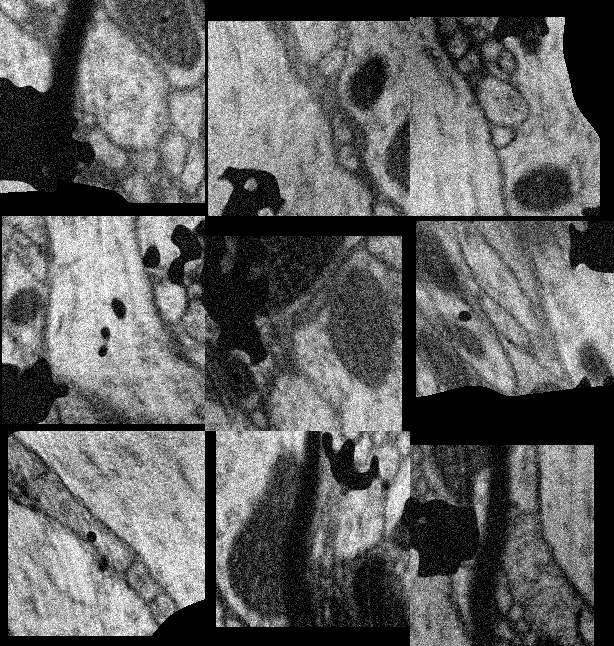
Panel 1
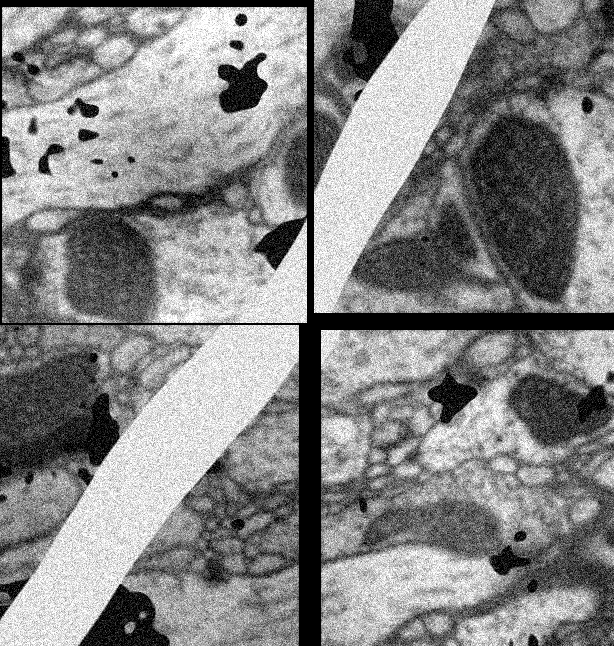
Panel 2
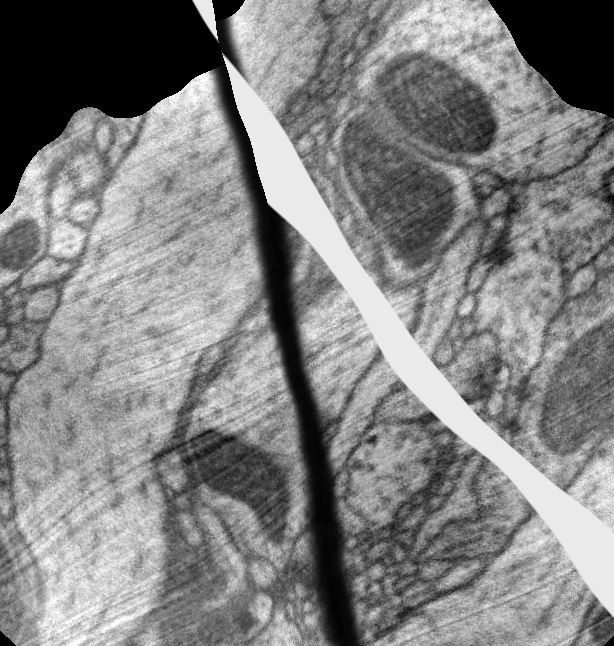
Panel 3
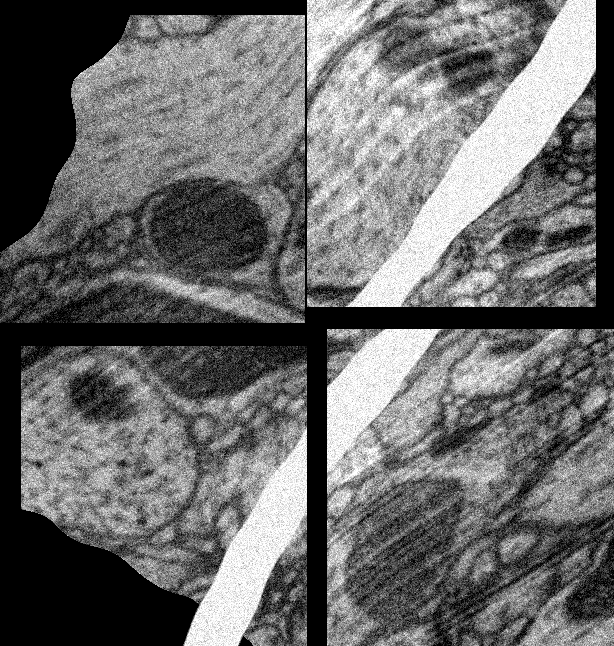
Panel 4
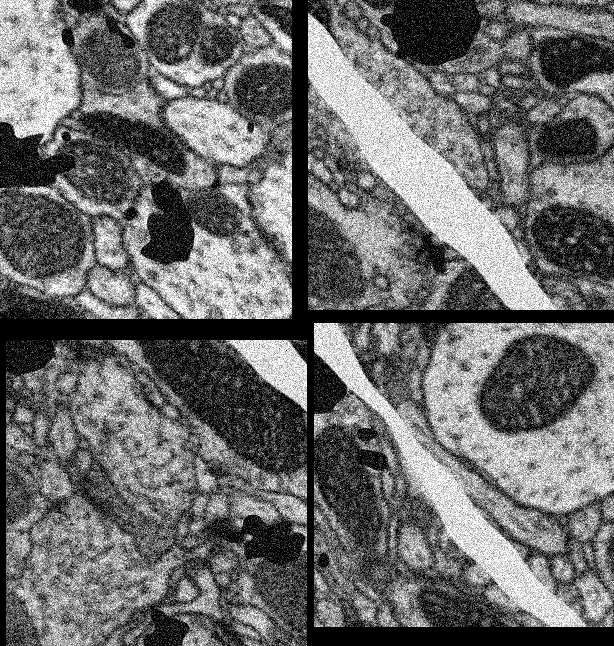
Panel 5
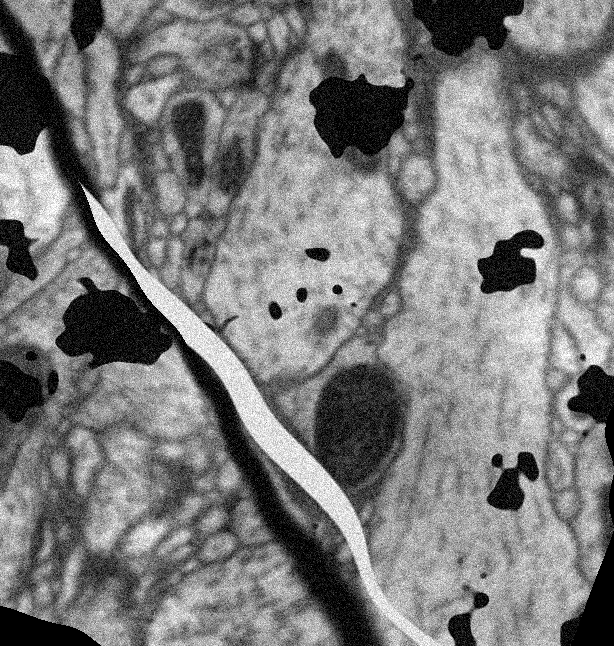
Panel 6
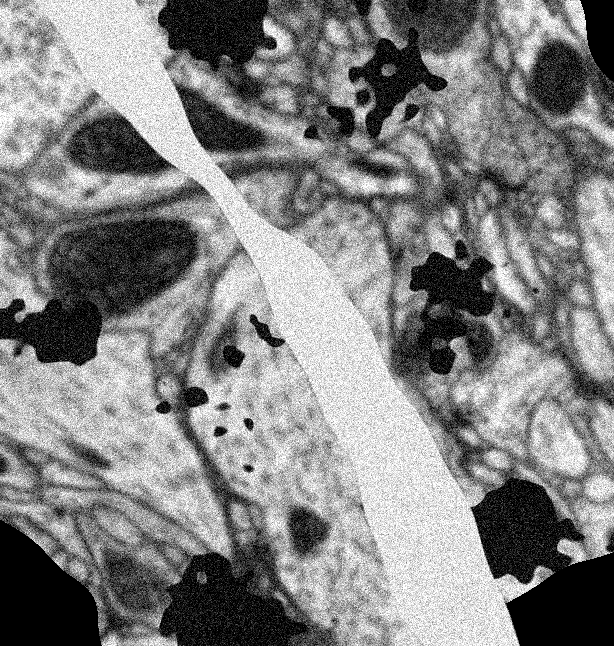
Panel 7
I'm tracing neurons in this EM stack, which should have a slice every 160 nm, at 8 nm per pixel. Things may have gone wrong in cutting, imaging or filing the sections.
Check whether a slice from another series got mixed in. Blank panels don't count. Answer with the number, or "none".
5

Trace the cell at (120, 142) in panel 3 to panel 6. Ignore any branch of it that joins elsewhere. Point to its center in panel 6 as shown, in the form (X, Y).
(559, 467)

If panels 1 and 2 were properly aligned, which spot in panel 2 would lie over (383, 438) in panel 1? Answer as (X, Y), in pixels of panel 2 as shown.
(229, 477)

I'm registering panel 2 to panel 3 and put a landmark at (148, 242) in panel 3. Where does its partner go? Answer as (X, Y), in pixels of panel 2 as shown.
(214, 59)

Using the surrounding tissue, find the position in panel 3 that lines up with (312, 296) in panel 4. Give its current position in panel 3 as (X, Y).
(364, 356)

